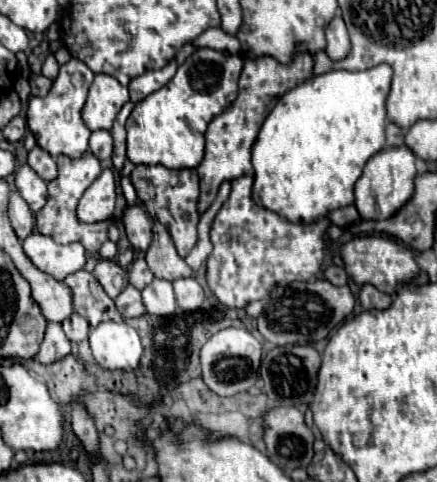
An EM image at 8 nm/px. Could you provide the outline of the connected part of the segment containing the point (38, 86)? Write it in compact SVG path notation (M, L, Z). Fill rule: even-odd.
M33 74L33 76L29 78L29 82L31 82L31 94L33 94L33 96L47 96L47 92L49 92L51 86L53 86L53 82L51 82L49 78L41 76L41 74Z

